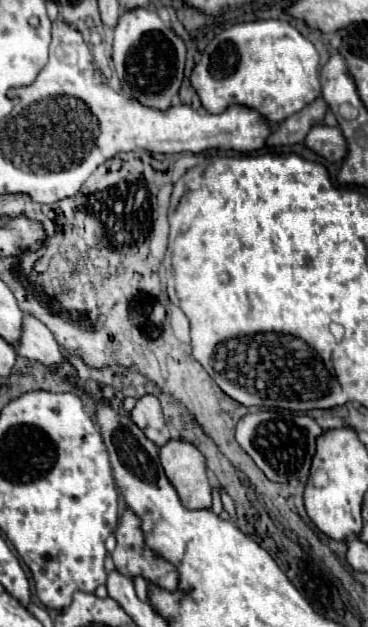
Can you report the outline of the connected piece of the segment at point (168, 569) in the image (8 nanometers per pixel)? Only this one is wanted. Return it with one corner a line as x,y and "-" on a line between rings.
125,507
123,513
121,513
121,519
119,519
119,527
115,531
115,537
117,537
117,547
111,553
111,557
115,561
115,569
121,575
125,575
131,581
135,577
143,577
147,583
151,583
155,587
161,587
165,591
171,591
171,593
179,589
179,571
177,571
177,567
171,565
165,557
161,557
159,553
155,553
155,551
151,551
147,547
145,533
143,533
143,521
129,507

